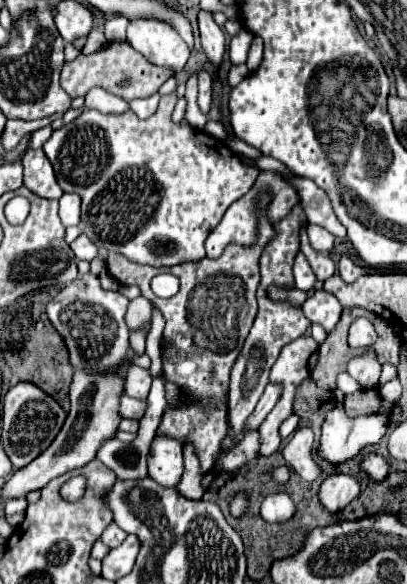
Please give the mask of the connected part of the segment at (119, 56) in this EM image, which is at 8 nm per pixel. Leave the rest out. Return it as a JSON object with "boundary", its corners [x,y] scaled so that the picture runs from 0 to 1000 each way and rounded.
{"boundary":[[[265,74],[241,91],[192,94],[182,104],[157,108],[147,146],[177,170],[206,166],[226,149],[256,149],[265,159],[295,163],[305,173],[324,173],[324,170],[359,170],[388,159],[393,146],[423,128],[428,122],[418,115],[369,111],[349,91],[319,80],[319,74]]]}

